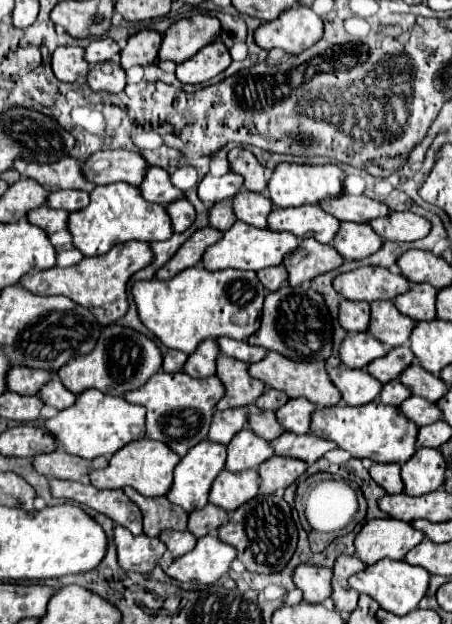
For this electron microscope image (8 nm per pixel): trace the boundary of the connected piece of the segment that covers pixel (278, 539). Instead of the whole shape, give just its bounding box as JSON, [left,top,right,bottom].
[217,495,297,573]

